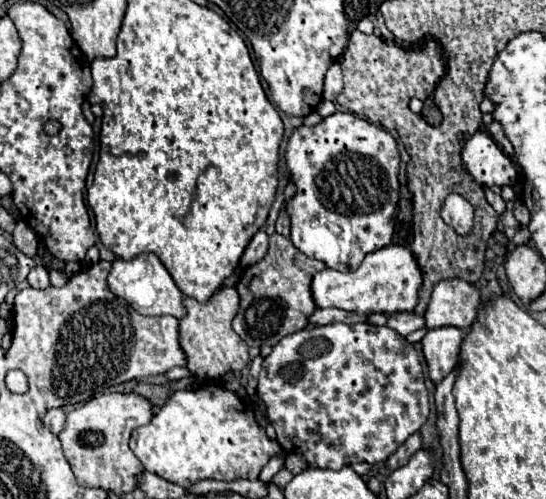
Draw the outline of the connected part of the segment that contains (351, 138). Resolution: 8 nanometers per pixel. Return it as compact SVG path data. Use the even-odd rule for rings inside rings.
M335 112L315 126L301 124L289 136L285 148L285 170L297 192L285 202L291 220L291 242L305 256L325 262L339 272L357 270L369 252L385 248L393 238L393 218L399 200L399 148L395 138L351 112Z

